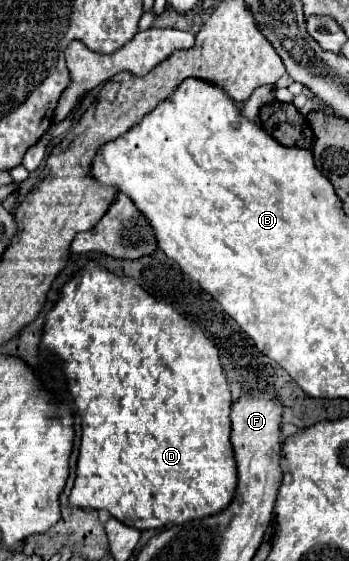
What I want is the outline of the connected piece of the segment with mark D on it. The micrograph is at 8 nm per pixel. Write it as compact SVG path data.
M92 264L84 274L76 274L62 290L60 300L46 316L42 348L52 350L56 356L62 358L64 374L68 378L68 390L72 394L74 406L82 418L82 444L76 468L76 482L70 494L70 504L78 508L94 508L94 510L108 510L116 520L136 530L156 530L166 528L172 524L184 524L196 518L206 518L216 512L222 512L234 496L238 472L234 462L234 450L230 446L230 388L228 380L222 372L222 364L218 358L216 346L204 336L204 332L194 322L180 316L170 304L152 298L144 288L138 286L134 278L118 278L106 272L102 266Z

